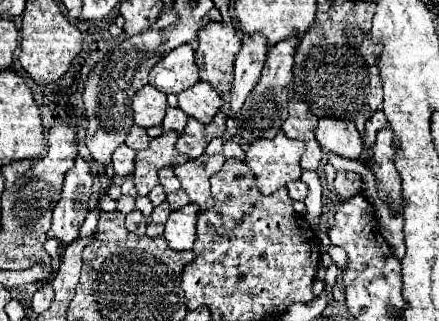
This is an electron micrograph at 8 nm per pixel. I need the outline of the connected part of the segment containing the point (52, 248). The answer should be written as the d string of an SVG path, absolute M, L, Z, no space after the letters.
M48 238L45 241L44 248L52 258L53 271L51 272L51 275L49 275L49 277L46 277L45 279L37 281L37 283L35 283L37 288L47 283L47 281L52 281L54 276L56 275L61 264L61 257L59 257L58 247L59 247L59 242L55 238Z

